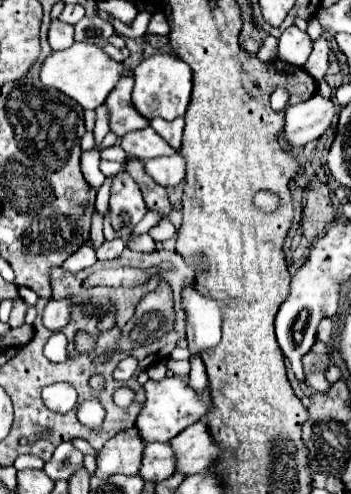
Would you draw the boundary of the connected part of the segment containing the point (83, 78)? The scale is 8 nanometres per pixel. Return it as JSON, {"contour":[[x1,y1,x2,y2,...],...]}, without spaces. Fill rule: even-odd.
{"contour":[[74,42,68,50,52,52,42,62,40,80,46,86,56,88,56,90,64,92,66,96,70,96,72,100,76,100,84,110,94,110,94,108,98,108,98,106,102,106,106,102,108,94,112,92,112,88,120,80,122,70,124,70,122,64,110,60,98,46]]}

